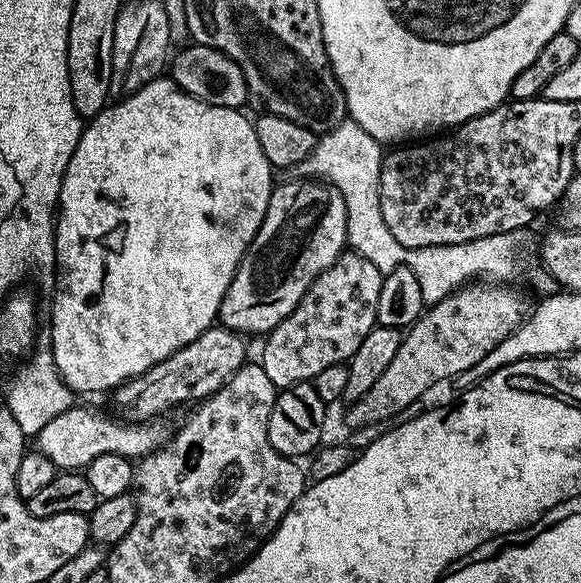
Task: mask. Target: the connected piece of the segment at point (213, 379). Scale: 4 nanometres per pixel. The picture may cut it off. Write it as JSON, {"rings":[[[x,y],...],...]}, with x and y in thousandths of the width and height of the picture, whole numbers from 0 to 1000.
{"rings":[[[372,554],[353,566],[332,588],[312,595],[312,602],[298,602],[291,616],[277,616],[256,636],[236,643],[196,669],[194,683],[201,696],[229,708],[234,722],[258,722],[272,717],[272,708],[308,695],[313,688],[341,691],[351,681],[365,681],[408,635],[427,617],[427,580],[399,564],[387,564]]]}

